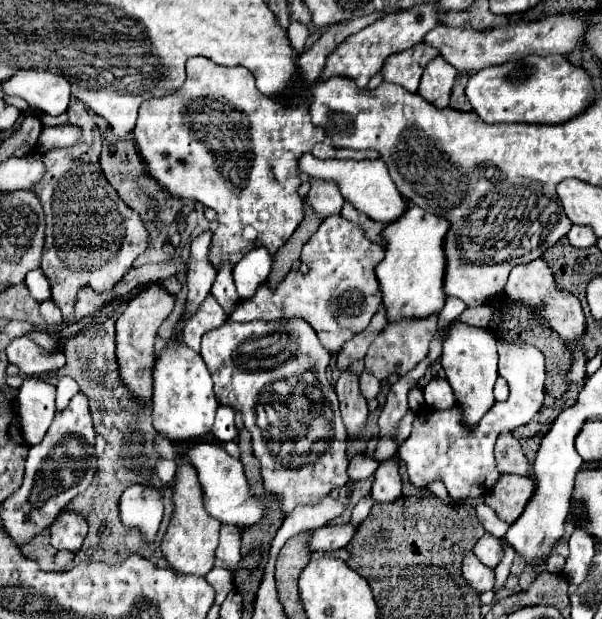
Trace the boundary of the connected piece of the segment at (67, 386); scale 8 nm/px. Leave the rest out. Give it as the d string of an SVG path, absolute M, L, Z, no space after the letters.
M60 377L58 379L58 393L56 393L56 407L62 409L66 407L66 403L72 399L74 393L78 393L78 383L72 379L72 377Z

